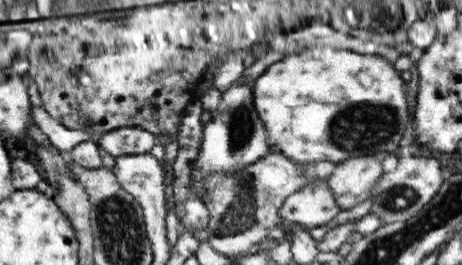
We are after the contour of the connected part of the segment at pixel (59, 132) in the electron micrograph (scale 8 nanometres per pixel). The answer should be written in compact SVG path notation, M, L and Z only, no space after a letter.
M32 106L34 121L46 133L51 143L59 152L67 153L72 147L82 141L98 141L98 136L86 130L70 129L60 123L58 119L46 112L43 107Z

